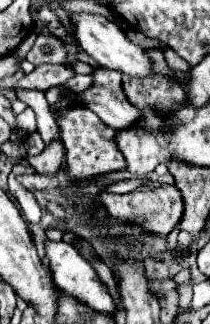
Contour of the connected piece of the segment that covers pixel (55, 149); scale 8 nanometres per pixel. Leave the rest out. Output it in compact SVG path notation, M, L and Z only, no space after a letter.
M62 141L52 143L50 147L46 147L40 155L28 156L26 161L40 173L40 175L56 175L56 171L62 167L62 157L64 157L64 145Z

